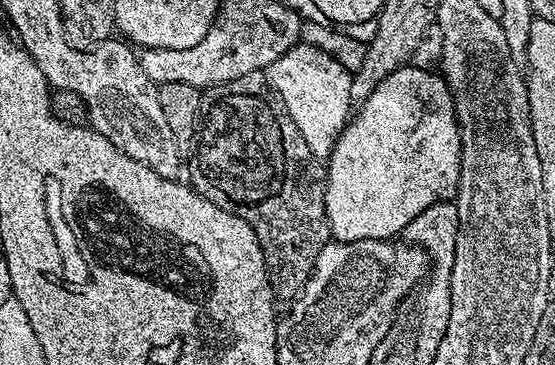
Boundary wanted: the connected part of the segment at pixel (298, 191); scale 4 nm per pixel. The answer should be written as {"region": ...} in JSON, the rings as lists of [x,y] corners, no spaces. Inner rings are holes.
{"region":[[[265,71],[244,74],[244,78],[203,91],[200,143],[197,148],[198,165],[188,177],[194,191],[208,198],[208,202],[220,206],[220,210],[228,210],[228,214],[236,214],[236,218],[244,218],[244,222],[252,226],[262,247],[275,301],[297,300],[302,287],[314,273],[320,250],[324,250],[324,246],[332,240],[326,217],[326,169],[323,161],[310,155],[304,134],[296,130],[292,114],[288,114],[286,103],[270,87]]]}

